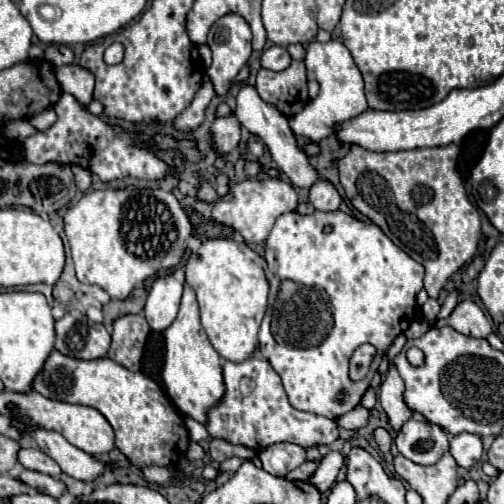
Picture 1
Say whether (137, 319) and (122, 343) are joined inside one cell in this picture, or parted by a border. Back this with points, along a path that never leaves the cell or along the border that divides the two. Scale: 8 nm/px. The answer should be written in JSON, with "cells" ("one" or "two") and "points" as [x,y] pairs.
{"cells":"one","points":[[133,335]]}

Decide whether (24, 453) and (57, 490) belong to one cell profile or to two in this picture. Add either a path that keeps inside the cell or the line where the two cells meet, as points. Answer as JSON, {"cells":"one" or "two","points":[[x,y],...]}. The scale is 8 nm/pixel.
{"cells":"two","points":[[21,468],[36,470],[37,472],[42,472],[43,474],[48,474],[53,478],[59,479]]}

